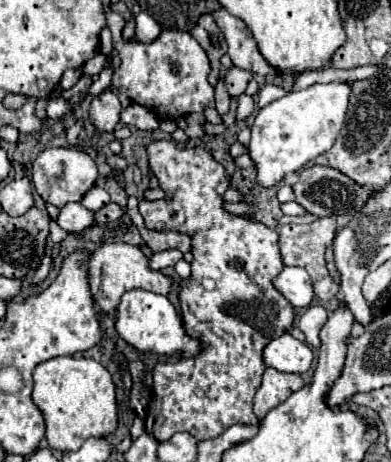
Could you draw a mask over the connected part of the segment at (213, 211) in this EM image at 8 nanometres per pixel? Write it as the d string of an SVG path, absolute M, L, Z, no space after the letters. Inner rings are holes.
M158 140L148 144L148 160L154 176L160 182L160 188L166 192L166 198L140 202L140 214L148 230L172 230L190 234L192 238L192 272L188 280L180 280L178 300L186 334L198 340L202 350L192 358L180 358L180 362L158 362L154 366L154 386L144 425L146 432L158 442L170 440L176 432L190 432L196 440L202 442L216 438L232 424L258 424L258 418L252 412L252 398L266 370L262 350L266 342L282 336L292 328L294 308L274 288L274 278L284 270L278 250L278 232L264 226L262 222L236 216L224 208L222 196L230 188L230 178L226 168L214 160L210 150L202 146L180 148L174 140ZM206 280L214 282L214 290L204 286Z

